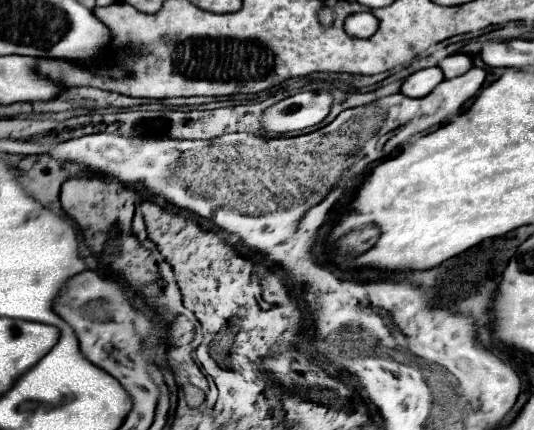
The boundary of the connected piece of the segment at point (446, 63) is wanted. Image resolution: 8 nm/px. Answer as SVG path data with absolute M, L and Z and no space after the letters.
M452 54L452 56L444 58L438 66L444 70L446 78L456 78L474 66L474 58L470 54Z

